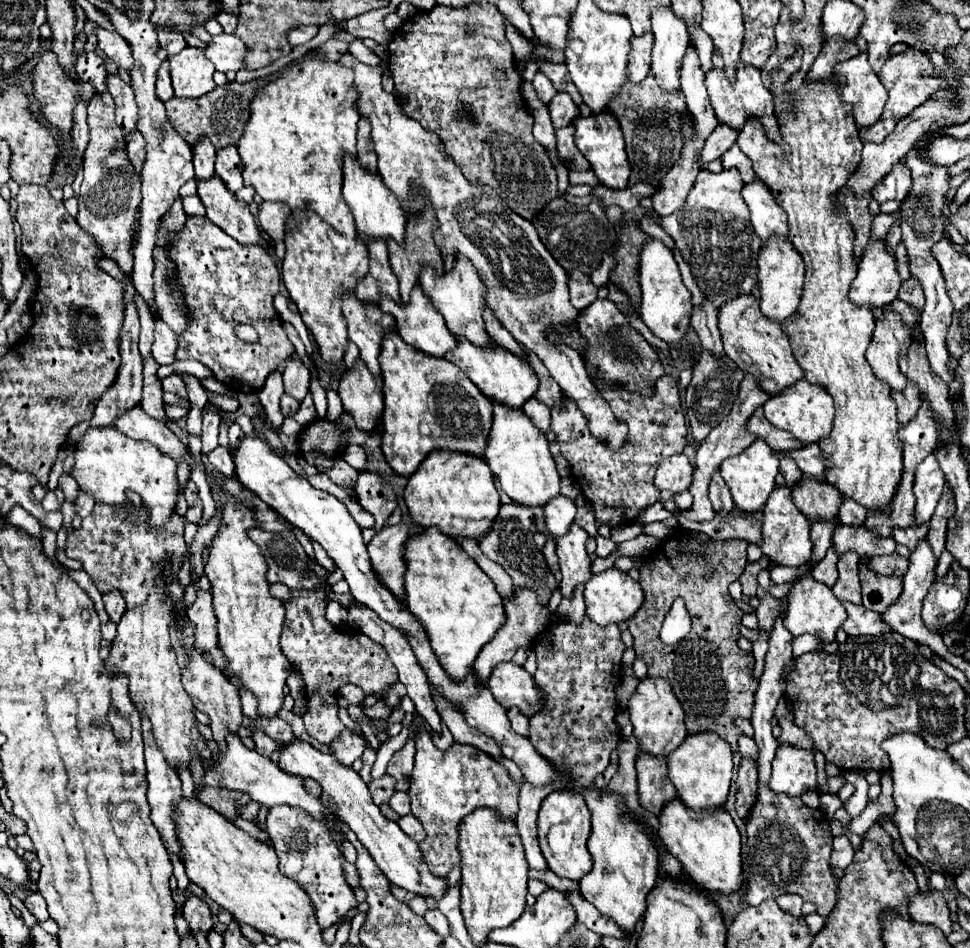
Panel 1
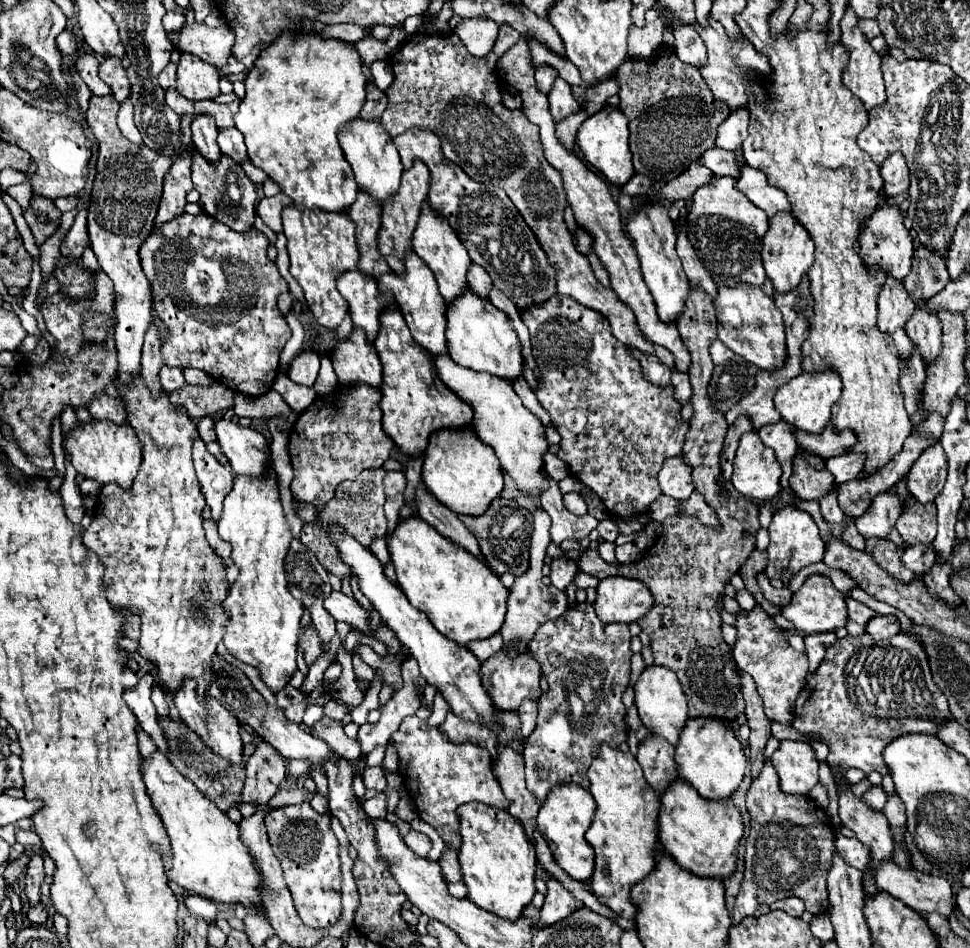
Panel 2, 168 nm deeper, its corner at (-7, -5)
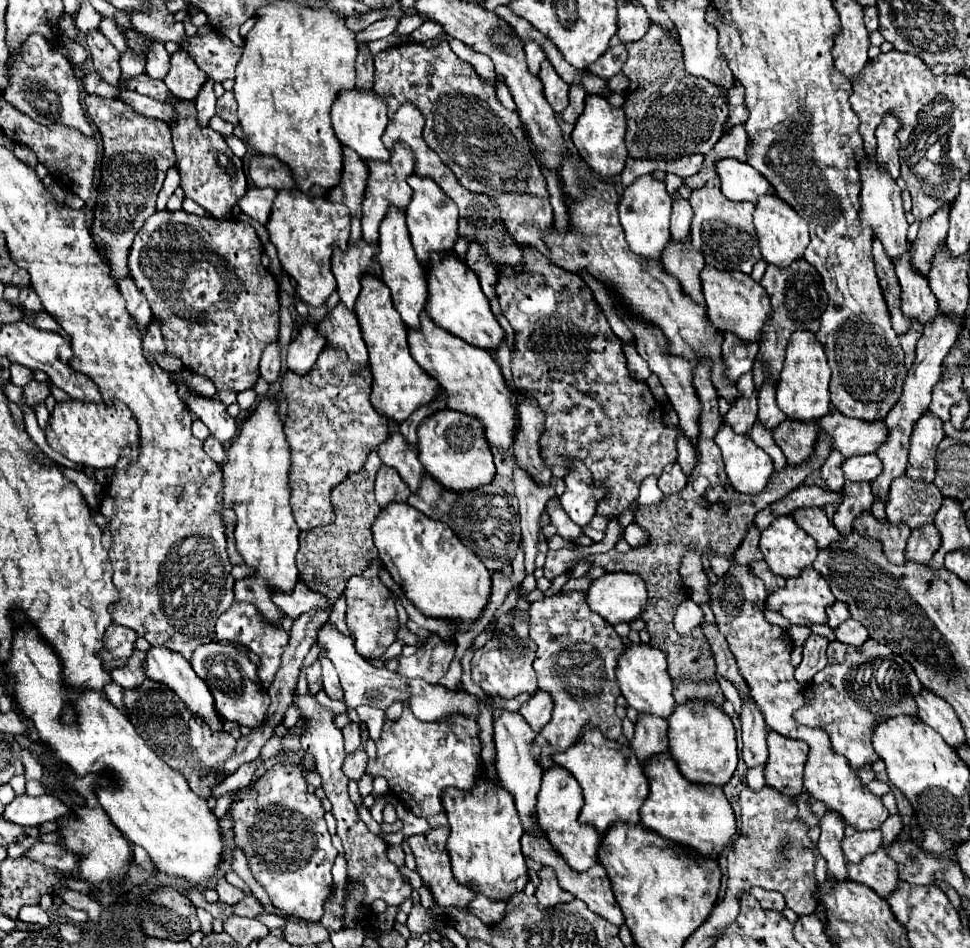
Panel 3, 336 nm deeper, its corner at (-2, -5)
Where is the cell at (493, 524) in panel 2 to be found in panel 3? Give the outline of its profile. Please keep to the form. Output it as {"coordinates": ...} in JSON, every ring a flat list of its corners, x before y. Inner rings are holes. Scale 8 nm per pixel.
{"coordinates":[[424,475,420,491,408,497,408,505,420,509,434,521,446,523,456,537,486,565,488,571,500,571,516,557,520,549,520,517,514,495,506,495,502,491,488,493,484,487,474,493,450,493,430,475]]}

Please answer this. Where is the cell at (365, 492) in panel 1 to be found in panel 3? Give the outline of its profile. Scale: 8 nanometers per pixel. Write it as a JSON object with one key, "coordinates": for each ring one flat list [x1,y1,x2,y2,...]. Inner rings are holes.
{"coordinates":[[382,465,376,475,376,501,382,509,390,503,404,503,410,497,410,489,402,483,400,475,392,469]]}

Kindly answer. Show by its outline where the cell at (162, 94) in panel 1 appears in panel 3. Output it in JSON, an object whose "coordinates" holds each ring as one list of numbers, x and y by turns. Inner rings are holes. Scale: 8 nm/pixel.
{"coordinates":[[154,43,146,59,146,75,150,75,152,79,164,79,168,67,170,67,170,55,166,53,162,43]]}

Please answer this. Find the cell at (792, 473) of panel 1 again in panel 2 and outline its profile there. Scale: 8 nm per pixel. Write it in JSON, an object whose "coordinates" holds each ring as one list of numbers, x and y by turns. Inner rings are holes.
{"coordinates":[[777,421,773,425,763,425,757,435,761,437,761,441,771,447,775,451,775,457,777,461,781,463,781,469,783,469,783,477,781,477,781,485,787,487,789,483,789,477,791,477,791,461,797,453,797,441,795,441,795,427,789,425,787,421]]}

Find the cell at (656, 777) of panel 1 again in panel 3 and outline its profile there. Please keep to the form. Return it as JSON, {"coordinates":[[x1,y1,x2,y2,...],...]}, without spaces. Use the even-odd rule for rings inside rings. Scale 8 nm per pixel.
{"coordinates":[[640,715,630,747,640,765,658,753,668,753,668,721,654,715]]}

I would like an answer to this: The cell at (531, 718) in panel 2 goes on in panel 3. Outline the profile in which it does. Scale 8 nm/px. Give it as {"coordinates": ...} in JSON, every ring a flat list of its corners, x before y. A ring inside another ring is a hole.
{"coordinates":[[536,691,530,701,522,703,522,707,520,707,518,713,520,713,520,715,526,719,526,723,532,725,532,729,538,733,538,731,550,721,552,707,554,707,554,705,552,705,550,695,544,693,544,691]]}

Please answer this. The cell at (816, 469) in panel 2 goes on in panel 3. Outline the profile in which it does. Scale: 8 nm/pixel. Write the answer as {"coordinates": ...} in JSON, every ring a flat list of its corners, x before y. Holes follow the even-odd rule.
{"coordinates":[[782,421,774,431,774,441,782,449,790,467,798,467,814,457,818,429,814,421]]}

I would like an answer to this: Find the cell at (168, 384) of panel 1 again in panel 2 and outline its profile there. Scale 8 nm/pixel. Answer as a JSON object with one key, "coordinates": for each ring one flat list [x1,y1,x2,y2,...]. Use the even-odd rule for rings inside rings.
{"coordinates":[[163,365,161,371,159,371,159,379,161,379,161,385,165,387,165,391,175,391,179,389,179,385,185,385,185,377,183,377,183,371,177,369,177,367,167,367]]}

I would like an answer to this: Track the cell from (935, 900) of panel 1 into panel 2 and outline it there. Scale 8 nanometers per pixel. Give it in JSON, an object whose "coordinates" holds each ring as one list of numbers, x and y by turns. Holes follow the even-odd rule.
{"coordinates":[[883,859,873,873,875,879,875,887,877,889,885,889,889,895,893,895,895,899,903,901,907,907,919,911,919,913,929,913,929,911,937,911,943,913,945,917,951,913,953,909,953,893,951,893,951,885,937,875,927,875,915,869,903,869,895,863,895,859]]}

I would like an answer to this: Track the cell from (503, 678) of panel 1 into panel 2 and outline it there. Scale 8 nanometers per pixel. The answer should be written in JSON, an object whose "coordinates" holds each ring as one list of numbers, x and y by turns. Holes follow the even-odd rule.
{"coordinates":[[505,645,501,651,497,651,493,657,487,661,481,661,481,683,491,697,491,701,503,709,503,711,515,711,523,699,533,699,537,701,541,697,539,681,541,681,541,667,533,659,531,651,519,651,517,645]]}

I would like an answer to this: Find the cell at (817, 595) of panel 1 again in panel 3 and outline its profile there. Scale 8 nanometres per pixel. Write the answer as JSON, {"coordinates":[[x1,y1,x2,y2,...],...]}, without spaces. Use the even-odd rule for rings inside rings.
{"coordinates":[[812,567,802,569,800,577,786,579,786,587,770,593,766,607,778,611,794,625,826,623,826,607,834,605,826,579]]}

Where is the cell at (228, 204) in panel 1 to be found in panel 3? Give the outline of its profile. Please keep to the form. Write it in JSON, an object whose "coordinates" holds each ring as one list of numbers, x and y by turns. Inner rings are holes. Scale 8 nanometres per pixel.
{"coordinates":[[174,99,176,107,176,123,172,127,172,143,178,159,180,187,186,197,204,207,214,219,224,221,232,215,232,207,238,205,240,197,244,197,248,189,248,181,242,169,242,161,230,151,226,141,214,133,210,127,200,127,196,123,196,107,192,101]]}

